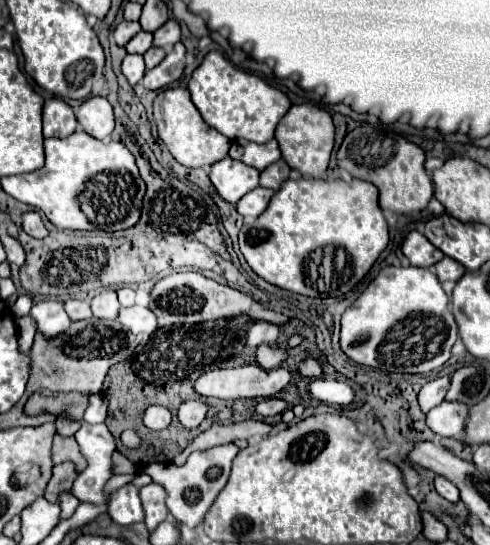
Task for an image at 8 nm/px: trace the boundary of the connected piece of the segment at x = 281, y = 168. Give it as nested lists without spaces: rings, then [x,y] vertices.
[[[279,160],[271,166],[267,166],[263,172],[261,172],[261,186],[263,188],[271,188],[271,190],[279,190],[281,184],[289,178],[289,164],[285,160]]]

